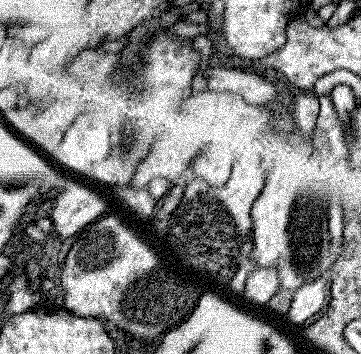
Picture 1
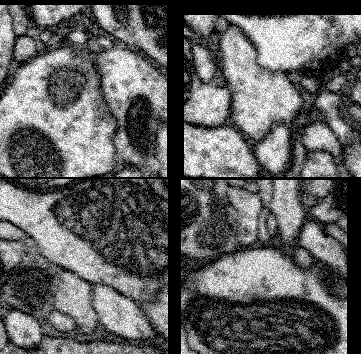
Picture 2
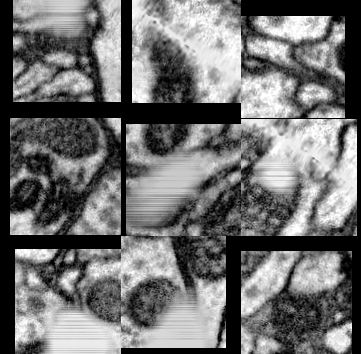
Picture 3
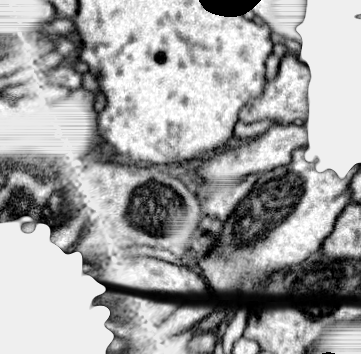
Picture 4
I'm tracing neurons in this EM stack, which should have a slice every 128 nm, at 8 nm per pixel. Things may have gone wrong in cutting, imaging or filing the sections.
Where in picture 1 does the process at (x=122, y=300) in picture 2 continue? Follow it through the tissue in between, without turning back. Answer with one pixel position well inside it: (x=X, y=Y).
(x=262, y=285)

